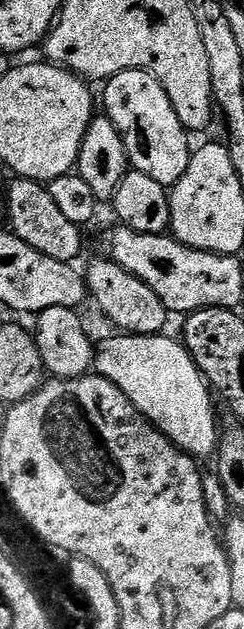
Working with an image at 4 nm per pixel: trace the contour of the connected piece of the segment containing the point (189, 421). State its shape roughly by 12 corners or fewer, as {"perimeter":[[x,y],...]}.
{"perimeter":[[168,335],[107,337],[94,372],[196,459],[219,443],[212,390]]}

